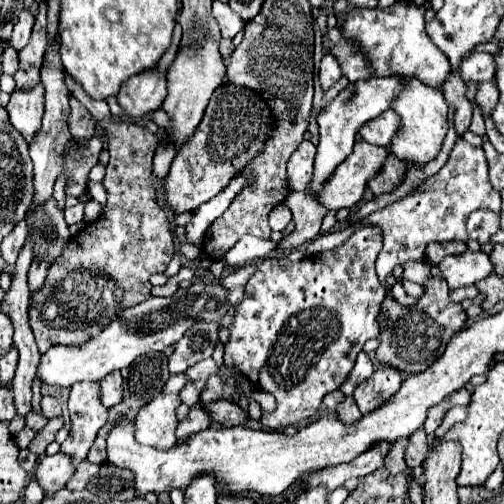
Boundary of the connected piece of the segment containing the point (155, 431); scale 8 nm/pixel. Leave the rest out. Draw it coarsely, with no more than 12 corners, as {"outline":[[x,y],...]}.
{"outline":[[172,375],[162,393],[136,415],[140,445],[176,445],[178,391],[186,379]]}

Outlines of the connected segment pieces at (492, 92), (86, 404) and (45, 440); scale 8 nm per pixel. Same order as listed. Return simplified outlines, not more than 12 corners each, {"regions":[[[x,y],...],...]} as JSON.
{"regions":[[[478,85],[474,101],[484,119],[496,107],[496,85]],[[98,383],[70,389],[70,435],[60,451],[86,459],[108,419]],[[62,417],[50,419],[28,449],[44,455],[44,449],[54,441],[56,431],[62,427]]]}

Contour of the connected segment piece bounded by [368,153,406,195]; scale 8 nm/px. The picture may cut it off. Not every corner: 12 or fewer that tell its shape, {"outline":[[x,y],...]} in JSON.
{"outline":[[388,153],[380,173],[368,181],[374,195],[402,183],[404,163]]}

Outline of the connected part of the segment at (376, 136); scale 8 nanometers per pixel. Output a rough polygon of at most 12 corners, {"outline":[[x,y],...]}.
{"outline":[[388,109],[360,127],[364,141],[388,147],[400,117]]}

